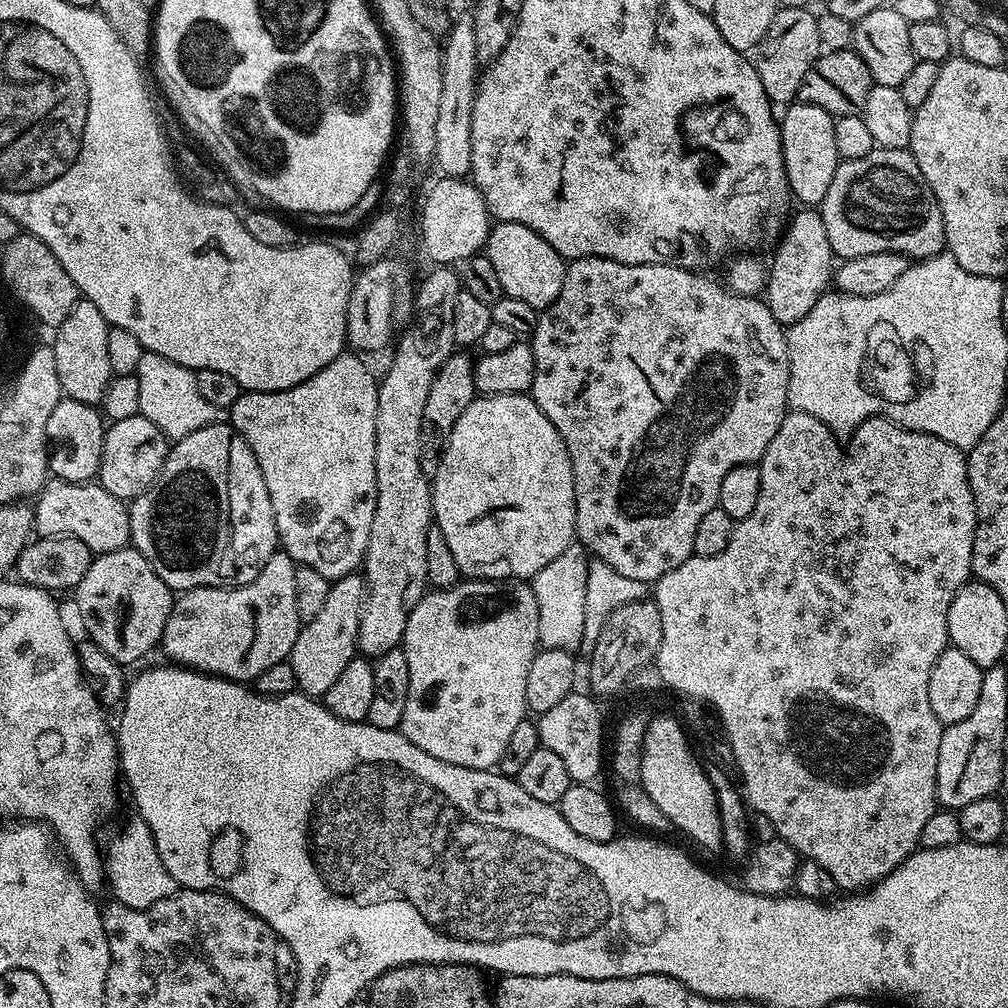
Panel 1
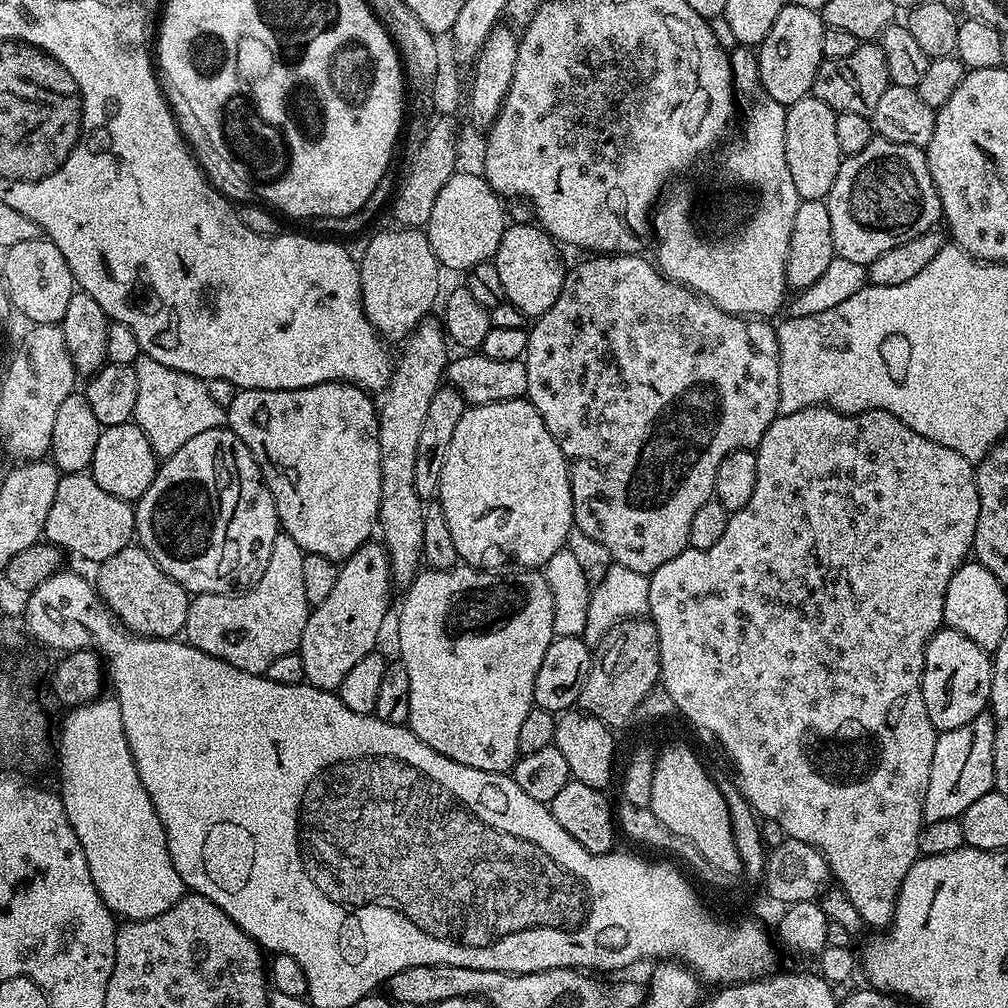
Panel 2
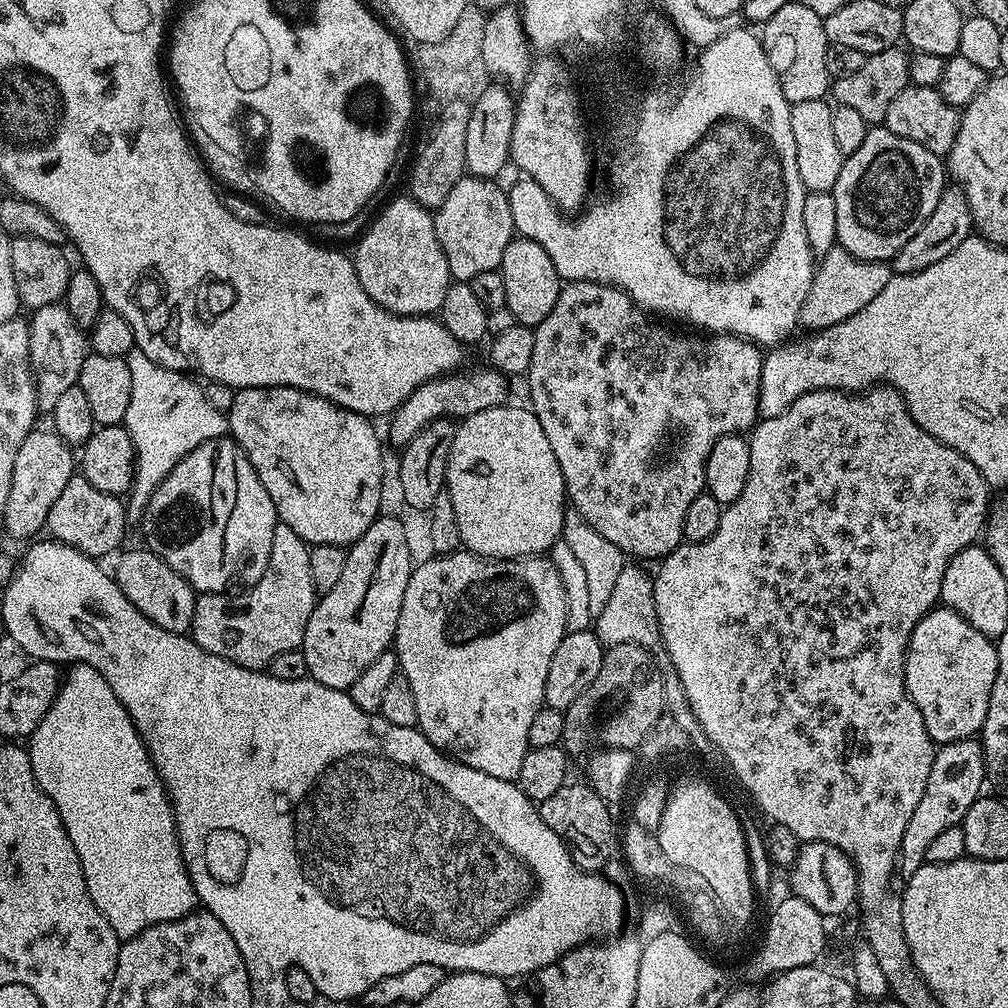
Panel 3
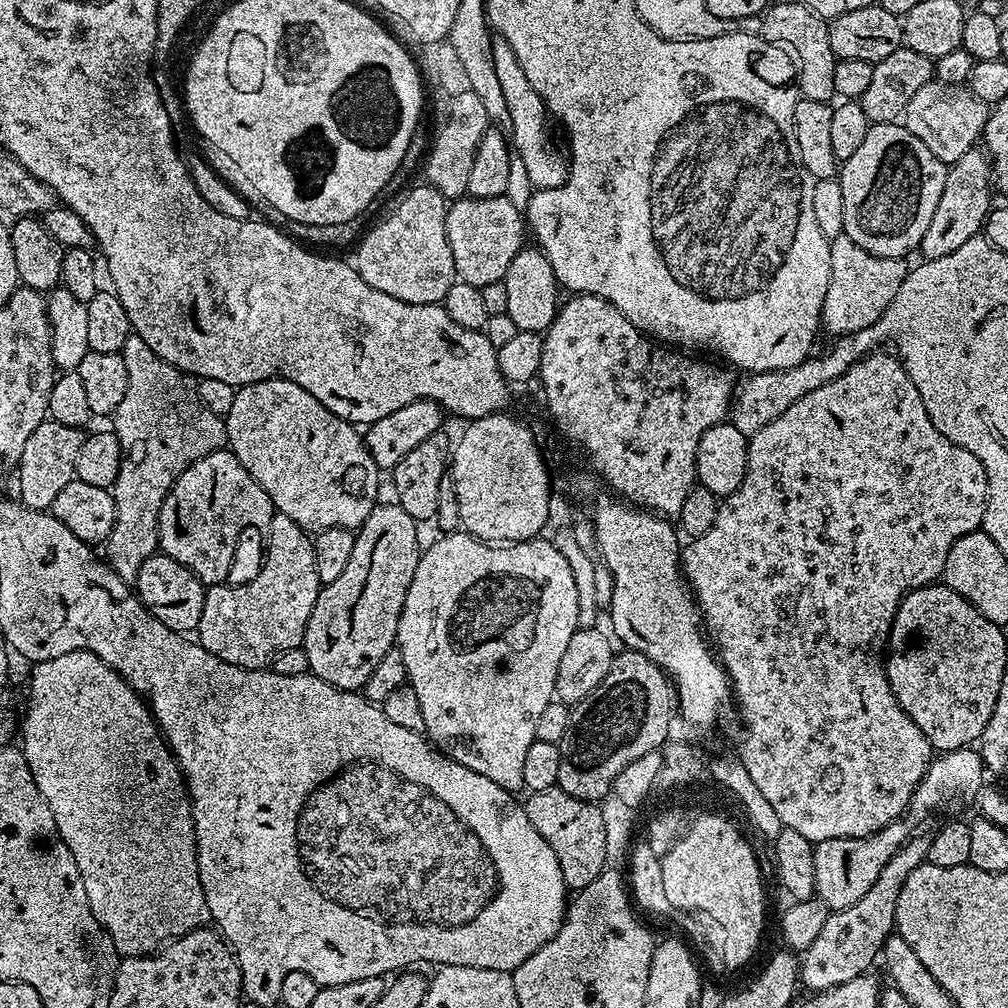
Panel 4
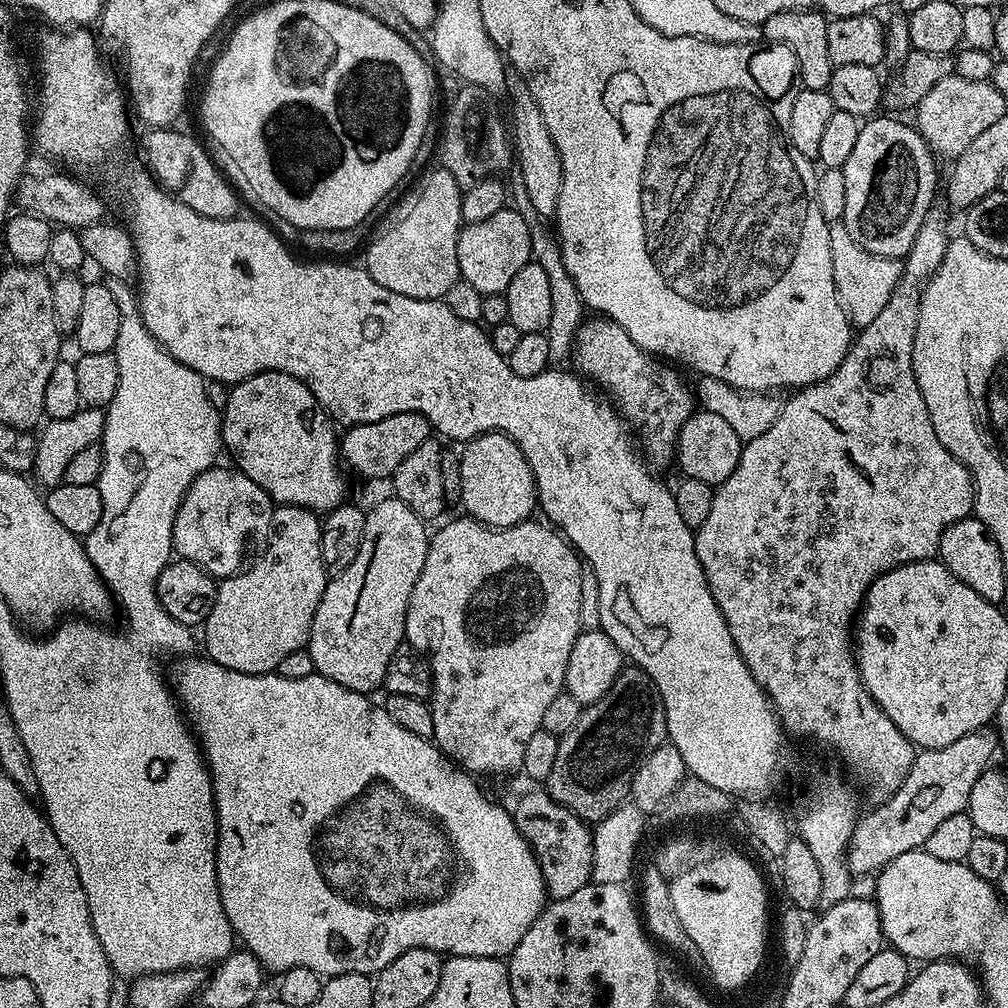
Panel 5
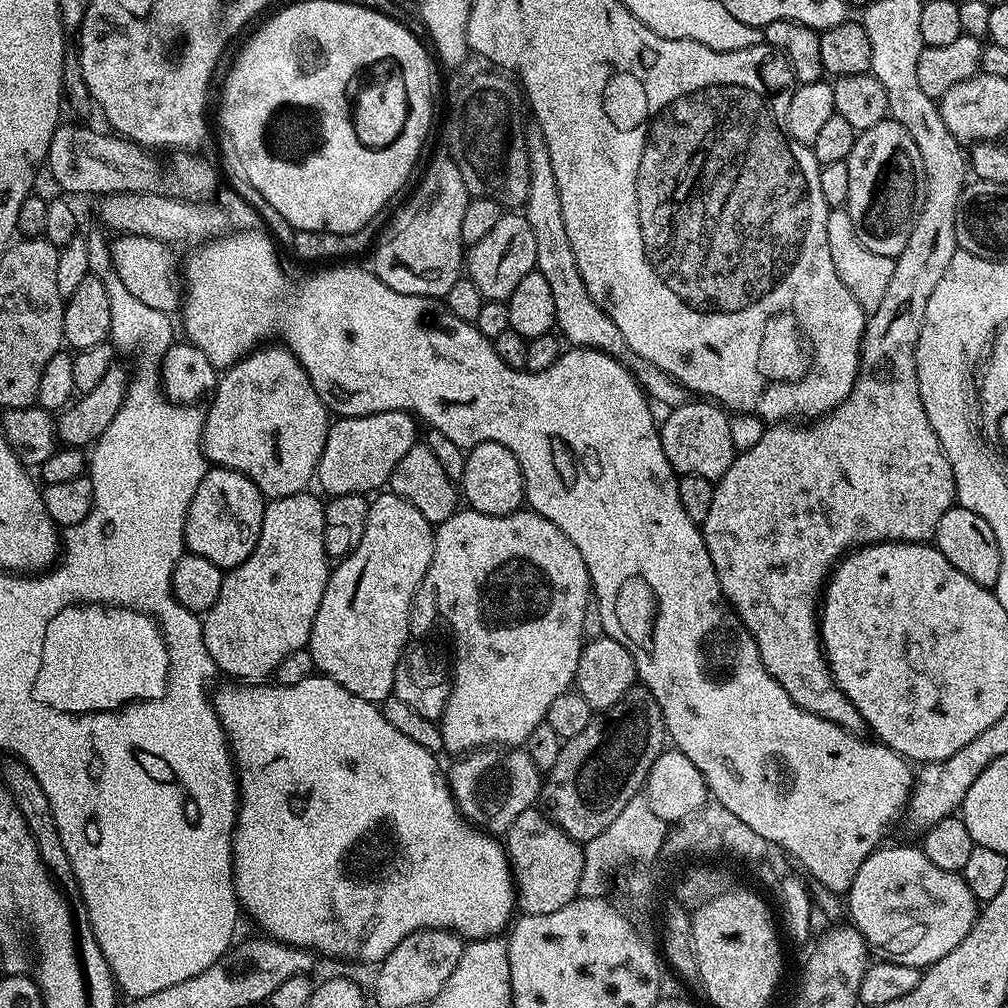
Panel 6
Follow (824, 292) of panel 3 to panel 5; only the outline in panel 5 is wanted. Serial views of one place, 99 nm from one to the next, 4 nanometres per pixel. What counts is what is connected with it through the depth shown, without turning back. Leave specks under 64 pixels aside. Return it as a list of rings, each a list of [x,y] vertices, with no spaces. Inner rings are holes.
[[[836,222],[828,229],[830,234],[830,262],[834,262],[834,286],[848,319],[857,329],[870,326],[890,302],[894,290],[900,285],[904,265],[895,256],[879,256],[854,242],[843,222]]]

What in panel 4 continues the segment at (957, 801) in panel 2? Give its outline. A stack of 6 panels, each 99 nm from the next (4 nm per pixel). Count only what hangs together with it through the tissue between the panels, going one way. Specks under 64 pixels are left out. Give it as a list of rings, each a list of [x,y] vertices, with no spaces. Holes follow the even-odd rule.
[[[924,838],[922,840],[916,839],[909,839],[908,843],[894,854],[894,858],[890,858],[890,862],[886,862],[886,866],[882,866],[882,874],[878,874],[878,882],[874,882],[874,886],[870,886],[870,890],[866,890],[866,894],[862,894],[862,898],[858,898],[858,902],[854,902],[852,906],[829,911],[818,938],[814,938],[814,942],[810,942],[810,946],[798,960],[798,980],[803,987],[804,984],[808,987],[807,991],[809,993],[821,992],[830,986],[838,986],[842,982],[850,982],[850,978],[858,978],[865,975],[871,969],[868,967],[875,960],[877,963],[884,946],[884,939],[893,935],[894,932],[892,923],[896,920],[896,908],[898,912],[898,903],[902,898],[900,890],[908,875],[918,865],[925,863],[928,859],[928,840]]]

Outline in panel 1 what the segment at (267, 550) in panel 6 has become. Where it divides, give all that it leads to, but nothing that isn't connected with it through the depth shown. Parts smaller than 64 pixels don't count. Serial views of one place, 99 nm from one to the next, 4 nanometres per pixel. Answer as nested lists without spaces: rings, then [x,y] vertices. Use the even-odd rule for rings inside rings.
[[[278,550],[252,584],[244,584],[240,588],[191,588],[188,592],[179,593],[172,601],[170,618],[166,618],[162,641],[162,649],[168,655],[165,657],[175,665],[193,668],[195,672],[207,672],[210,676],[241,682],[254,682],[262,670],[285,663],[291,657],[302,627],[298,614],[297,567],[296,561],[283,550]]]

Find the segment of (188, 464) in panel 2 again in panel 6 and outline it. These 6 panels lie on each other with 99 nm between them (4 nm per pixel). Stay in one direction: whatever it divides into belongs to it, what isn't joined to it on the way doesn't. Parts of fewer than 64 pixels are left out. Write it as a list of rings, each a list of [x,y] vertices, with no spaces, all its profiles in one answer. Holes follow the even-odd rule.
[[[209,467],[208,472],[198,482],[198,490],[194,490],[194,498],[190,502],[190,510],[186,514],[184,527],[184,546],[191,555],[210,558],[214,566],[222,570],[231,570],[254,550],[262,530],[264,505],[266,497],[241,472],[229,468]]]

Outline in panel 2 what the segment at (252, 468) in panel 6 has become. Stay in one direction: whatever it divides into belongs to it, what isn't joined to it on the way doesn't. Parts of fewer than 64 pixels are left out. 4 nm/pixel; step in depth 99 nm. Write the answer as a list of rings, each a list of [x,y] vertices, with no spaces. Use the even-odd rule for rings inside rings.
[[[342,380],[326,382],[318,386],[306,386],[294,390],[262,390],[261,388],[246,388],[235,393],[236,397],[226,404],[226,424],[231,428],[250,450],[256,459],[257,466],[264,479],[264,484],[270,490],[276,507],[276,519],[279,527],[306,554],[318,554],[327,560],[343,562],[349,560],[364,544],[373,539],[374,529],[380,519],[380,499],[382,498],[382,462],[380,461],[380,447],[378,446],[378,408],[373,397],[357,384],[346,384]]]

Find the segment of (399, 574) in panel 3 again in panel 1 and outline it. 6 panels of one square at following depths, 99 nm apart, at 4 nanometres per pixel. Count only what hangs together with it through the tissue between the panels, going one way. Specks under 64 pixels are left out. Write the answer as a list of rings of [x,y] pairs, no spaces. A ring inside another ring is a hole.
[[[363,575],[344,576],[332,584],[330,594],[326,594],[326,602],[322,611],[314,614],[314,618],[301,627],[298,638],[294,642],[294,650],[290,663],[294,666],[296,687],[305,696],[323,697],[334,681],[340,677],[342,670],[351,660],[357,659],[358,626],[360,610],[366,599],[366,585]]]

